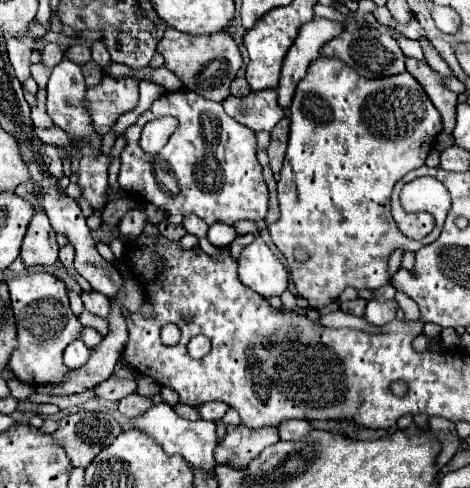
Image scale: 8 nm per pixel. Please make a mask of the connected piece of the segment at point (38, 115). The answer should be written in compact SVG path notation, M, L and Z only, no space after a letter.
M39 87L36 94L36 105L31 108L31 119L36 127L51 128L54 126L51 118L47 114L46 97L47 90Z

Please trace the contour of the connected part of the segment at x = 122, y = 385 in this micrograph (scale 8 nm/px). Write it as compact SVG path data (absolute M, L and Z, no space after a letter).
M110 376L106 382L102 382L100 386L94 388L94 394L98 398L110 400L110 402L118 402L124 396L136 392L136 378L118 378L118 376Z

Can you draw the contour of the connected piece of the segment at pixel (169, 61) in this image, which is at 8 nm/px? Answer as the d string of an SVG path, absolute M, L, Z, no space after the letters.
M168 28L164 38L158 42L158 52L164 56L164 66L172 70L188 90L214 102L224 102L230 96L230 84L242 66L240 50L226 32L216 32L212 36L190 36L176 28Z

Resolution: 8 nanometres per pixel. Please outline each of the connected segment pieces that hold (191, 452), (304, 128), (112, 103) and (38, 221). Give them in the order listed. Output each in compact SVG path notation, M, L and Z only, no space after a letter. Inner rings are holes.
M158 404L152 406L144 416L138 416L132 420L132 426L154 436L154 440L164 448L166 454L180 454L192 468L204 470L204 472L214 472L216 460L214 460L214 448L218 446L218 436L216 436L216 424L208 420L184 420L180 418L172 406L168 404Z
M318 56L308 66L308 72L298 84L290 106L290 140L278 182L282 216L270 226L270 236L288 260L298 296L306 298L312 308L336 302L338 294L346 286L358 290L376 290L384 286L390 280L386 268L394 250L400 248L416 252L438 238L442 228L434 226L430 236L422 240L408 240L398 230L390 214L390 194L402 176L424 166L434 138L440 132L442 116L410 72L368 80L360 78L358 72L346 66L340 58L324 56ZM298 246L310 252L310 260L304 264L294 260L294 248Z
M104 74L102 82L88 88L84 106L90 112L92 126L98 134L106 134L116 120L134 110L138 104L138 80L124 76L124 78L112 78Z
M36 212L28 232L22 242L20 258L30 266L50 266L58 260L58 242L56 242L56 232L52 230L48 216L44 212Z

